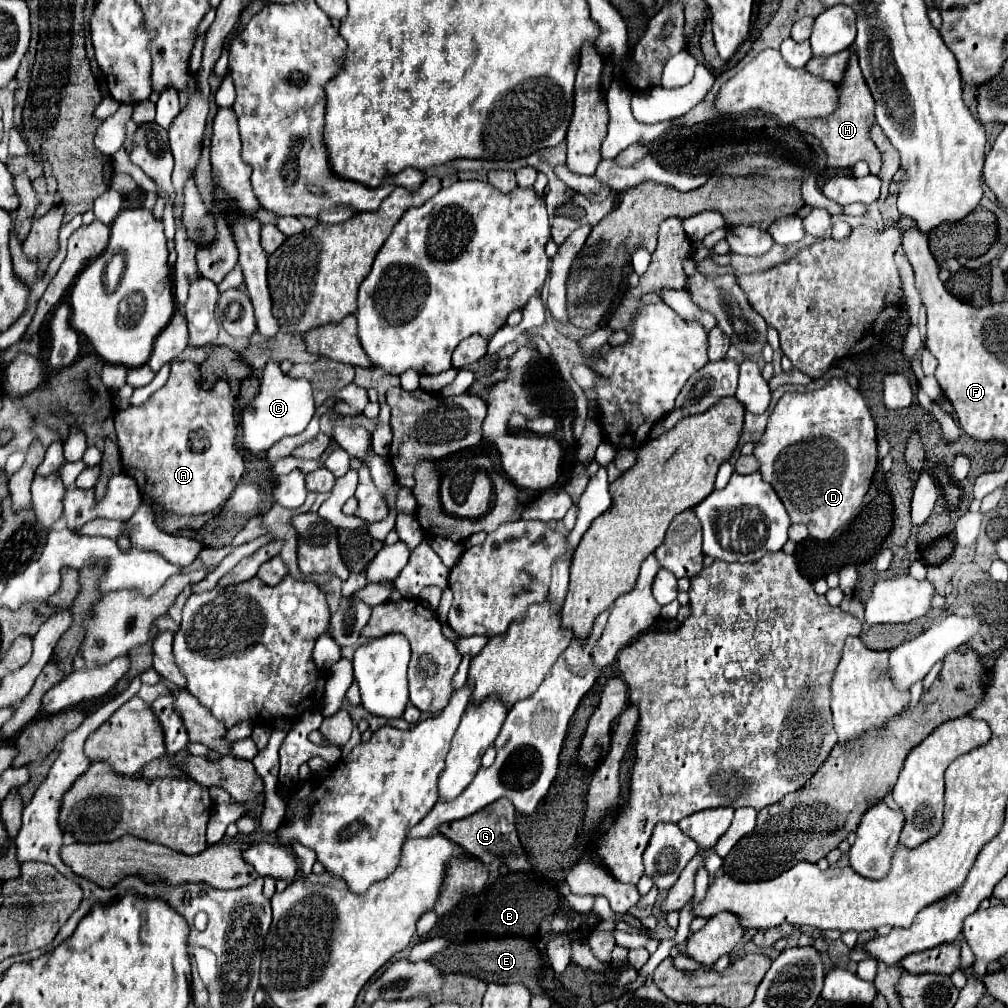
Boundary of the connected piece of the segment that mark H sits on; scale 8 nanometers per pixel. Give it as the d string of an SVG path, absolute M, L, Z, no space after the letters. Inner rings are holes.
M851 56L847 72L845 72L845 80L837 88L839 88L839 108L831 116L817 118L817 120L797 120L797 122L793 122L793 126L799 132L813 134L821 142L821 148L827 154L829 168L845 168L845 166L849 168L855 162L865 160L871 168L871 174L877 175L879 168L881 168L881 154L869 136L869 126L875 122L875 116L873 116L875 102L873 102L873 96L865 84L865 78L859 70L855 56Z

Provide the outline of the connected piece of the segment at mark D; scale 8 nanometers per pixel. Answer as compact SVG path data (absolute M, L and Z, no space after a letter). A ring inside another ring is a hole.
M833 378L821 390L783 394L753 454L761 462L763 480L775 488L791 522L803 522L809 528L811 538L829 540L861 510L863 496L867 494L879 464L877 442L875 422L861 392L851 388L843 378Z

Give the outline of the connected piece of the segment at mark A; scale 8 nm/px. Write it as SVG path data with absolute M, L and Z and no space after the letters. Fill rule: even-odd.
M175 360L171 364L171 374L167 384L151 394L141 406L129 406L119 410L115 416L117 442L121 452L121 464L129 476L139 484L143 496L151 496L171 514L205 514L221 508L233 494L241 474L243 474L243 454L237 446L237 422L235 422L235 396L225 380L219 380L211 392L201 386L199 364L189 360ZM203 430L207 438L207 448L201 452L191 450L189 434Z

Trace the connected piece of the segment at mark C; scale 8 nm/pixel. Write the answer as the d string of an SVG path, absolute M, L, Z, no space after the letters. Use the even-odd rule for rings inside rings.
M269 360L269 364L263 370L259 396L251 402L251 406L243 412L241 418L243 448L249 452L265 452L281 438L301 434L311 422L313 412L315 412L315 404L313 404L311 384L307 380L289 378L287 374L281 372L277 362Z

